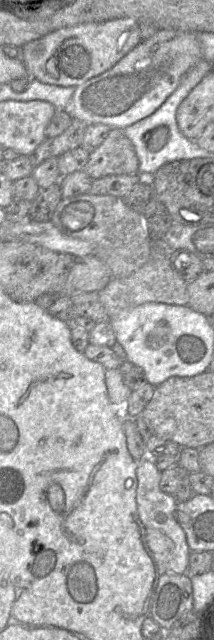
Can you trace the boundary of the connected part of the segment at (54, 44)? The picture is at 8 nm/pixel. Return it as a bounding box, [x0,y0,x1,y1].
[21,18,142,87]

